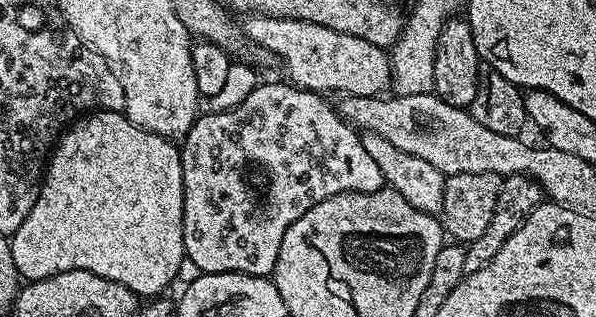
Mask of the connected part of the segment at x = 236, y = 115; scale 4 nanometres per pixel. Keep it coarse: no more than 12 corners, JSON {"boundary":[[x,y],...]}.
{"boundary":[[259,83],[180,142],[201,273],[269,277],[315,203],[386,184],[322,94]]}

